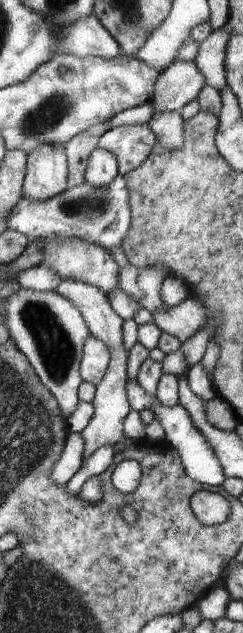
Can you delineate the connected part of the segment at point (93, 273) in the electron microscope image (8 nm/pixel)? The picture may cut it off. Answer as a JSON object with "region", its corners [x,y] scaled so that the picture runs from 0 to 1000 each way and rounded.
{"region":[[[181,378],[185,398],[177,414],[222,428],[251,442],[333,442],[395,452],[432,466],[477,458],[490,452],[490,417],[440,395],[391,385],[329,378]]]}

